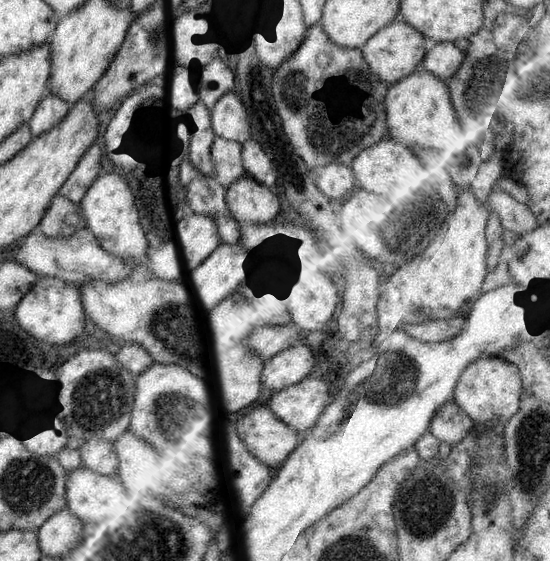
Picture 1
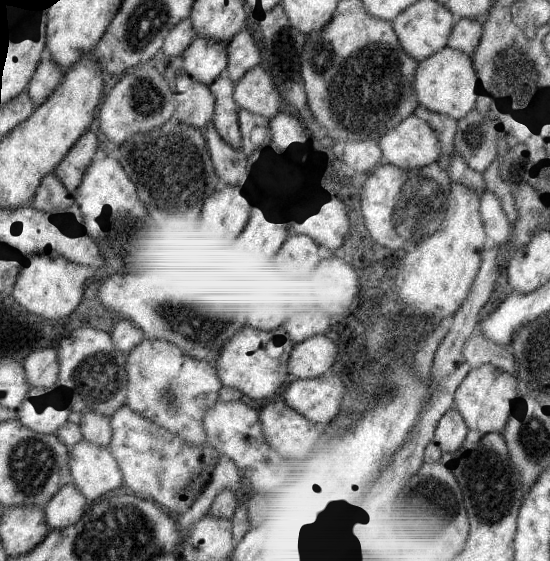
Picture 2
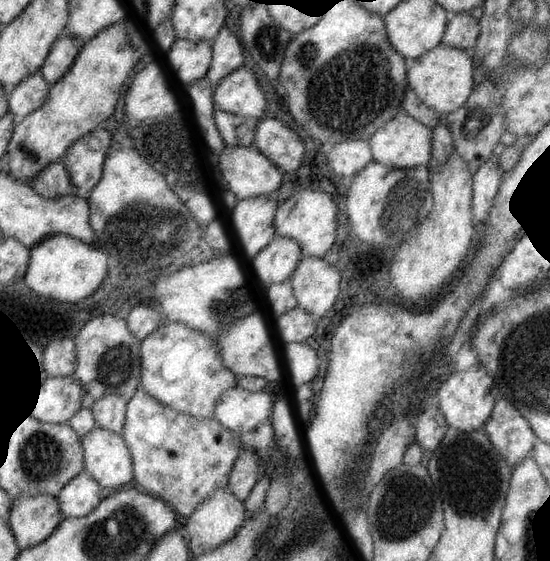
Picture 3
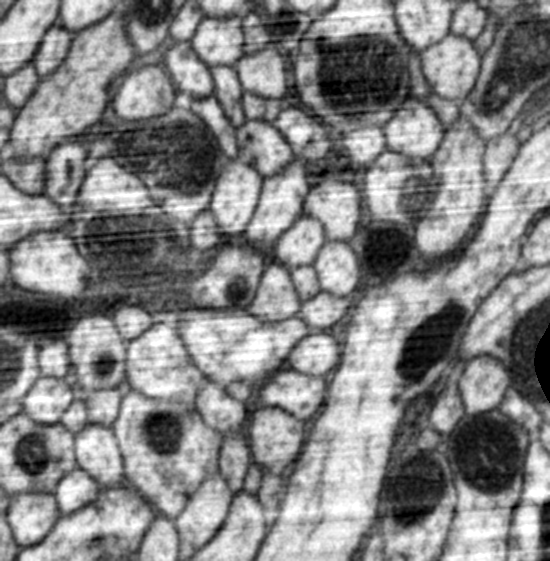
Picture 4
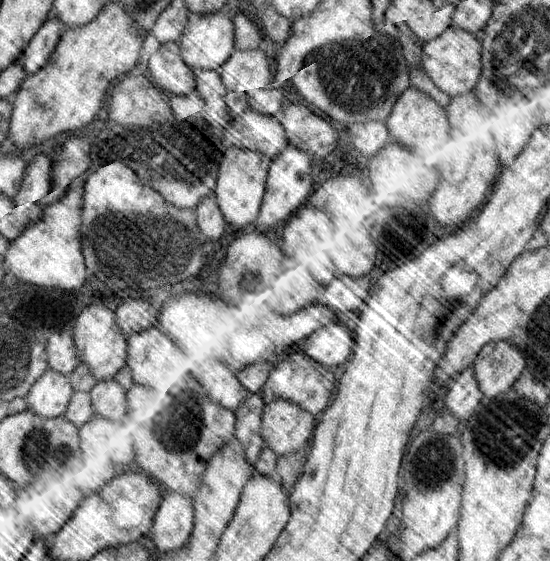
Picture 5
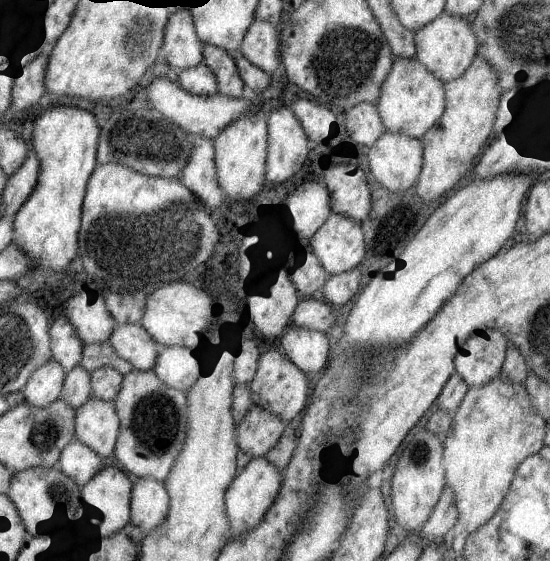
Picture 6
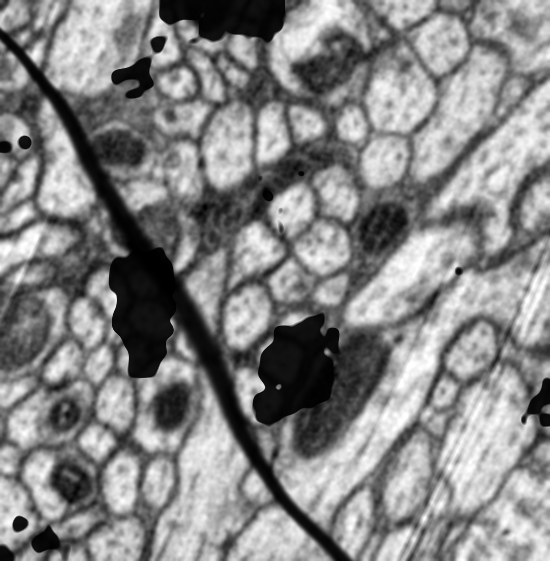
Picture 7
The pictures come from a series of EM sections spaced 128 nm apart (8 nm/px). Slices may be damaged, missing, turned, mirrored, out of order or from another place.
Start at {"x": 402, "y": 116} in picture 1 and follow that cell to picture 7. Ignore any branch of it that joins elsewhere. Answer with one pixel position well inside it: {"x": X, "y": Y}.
{"x": 443, "y": 42}

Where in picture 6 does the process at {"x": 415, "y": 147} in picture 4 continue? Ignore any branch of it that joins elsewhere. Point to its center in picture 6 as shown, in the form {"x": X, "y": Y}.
{"x": 411, "y": 99}

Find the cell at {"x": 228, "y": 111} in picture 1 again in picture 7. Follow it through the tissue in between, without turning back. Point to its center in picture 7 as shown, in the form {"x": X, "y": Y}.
{"x": 243, "y": 46}

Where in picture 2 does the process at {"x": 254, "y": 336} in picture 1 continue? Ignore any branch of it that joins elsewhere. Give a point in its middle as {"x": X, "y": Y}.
{"x": 297, "y": 327}

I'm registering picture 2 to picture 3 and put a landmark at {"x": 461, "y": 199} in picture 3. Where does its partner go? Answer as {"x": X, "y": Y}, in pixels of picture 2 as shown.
{"x": 472, "y": 194}

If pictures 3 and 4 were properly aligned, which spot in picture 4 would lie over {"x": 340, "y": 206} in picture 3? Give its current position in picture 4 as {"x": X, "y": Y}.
{"x": 357, "y": 198}

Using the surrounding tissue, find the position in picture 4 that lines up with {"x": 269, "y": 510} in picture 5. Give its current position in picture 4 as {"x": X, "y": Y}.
{"x": 254, "y": 520}

